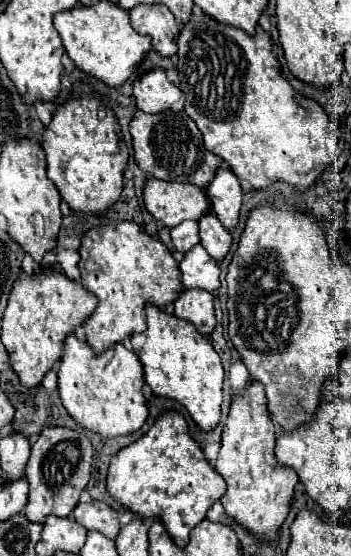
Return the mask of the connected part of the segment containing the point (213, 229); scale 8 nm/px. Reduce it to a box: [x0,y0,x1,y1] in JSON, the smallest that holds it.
[199,214,233,262]

